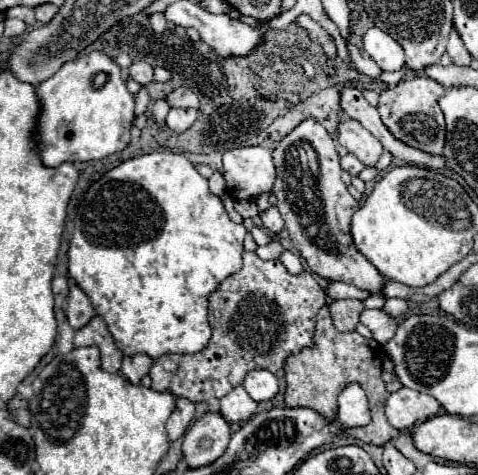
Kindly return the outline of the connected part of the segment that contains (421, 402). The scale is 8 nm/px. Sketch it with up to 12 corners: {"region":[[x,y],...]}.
{"region":[[401,388],[385,402],[385,416],[407,430],[439,412],[423,392]]}

